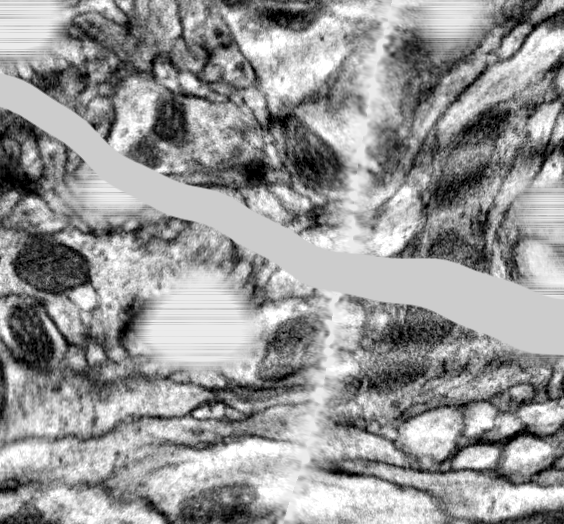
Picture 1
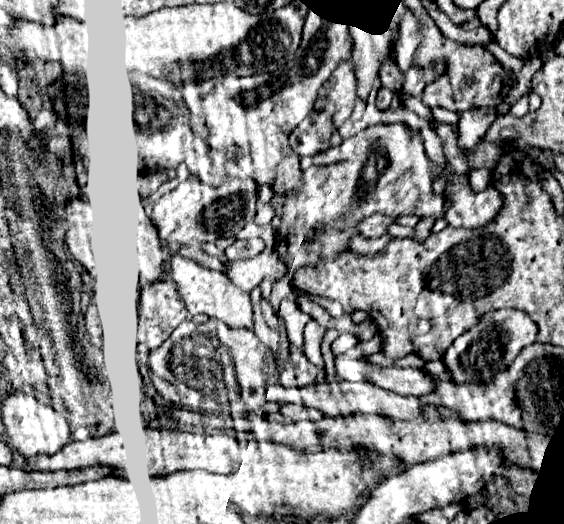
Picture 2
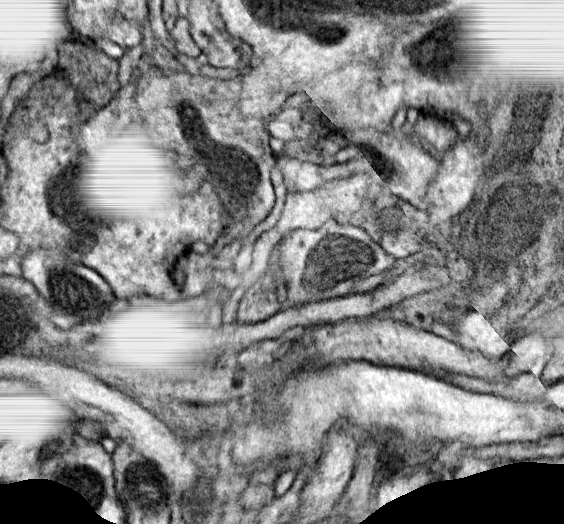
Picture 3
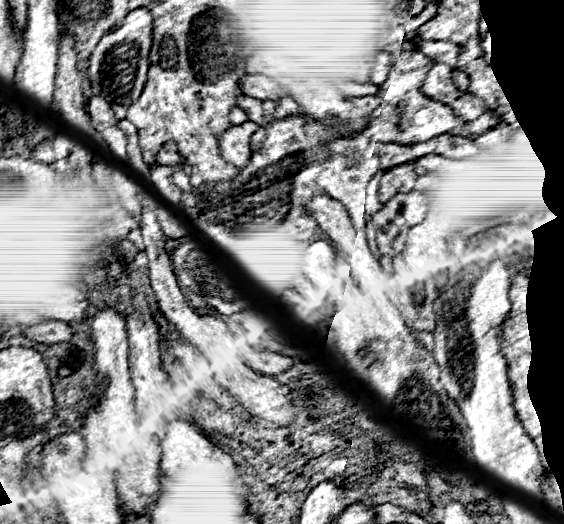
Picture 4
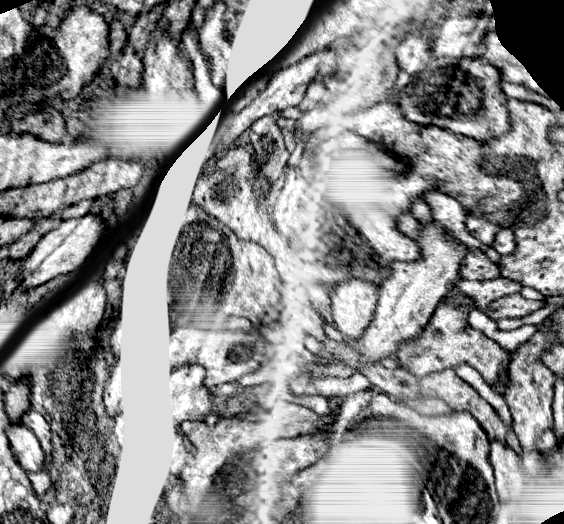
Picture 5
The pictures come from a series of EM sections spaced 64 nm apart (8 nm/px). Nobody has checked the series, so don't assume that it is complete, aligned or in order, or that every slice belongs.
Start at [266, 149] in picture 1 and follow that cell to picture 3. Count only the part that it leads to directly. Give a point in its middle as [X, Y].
[290, 116]

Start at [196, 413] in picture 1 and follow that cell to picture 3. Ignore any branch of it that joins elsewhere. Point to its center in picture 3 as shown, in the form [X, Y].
[261, 357]

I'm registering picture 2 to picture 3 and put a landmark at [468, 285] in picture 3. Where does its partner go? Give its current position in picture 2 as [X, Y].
[77, 343]

